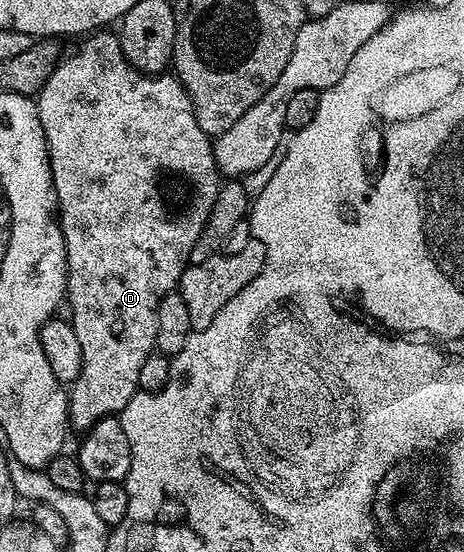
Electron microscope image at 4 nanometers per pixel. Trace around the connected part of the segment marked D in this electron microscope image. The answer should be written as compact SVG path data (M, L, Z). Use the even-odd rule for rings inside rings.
M95 32L90 36L84 37L83 42L79 46L79 50L75 50L71 55L60 60L55 70L45 80L45 84L34 99L34 106L39 113L41 120L41 128L45 132L45 140L47 141L47 155L51 161L51 175L53 176L53 188L55 189L55 205L57 207L57 217L59 219L59 226L63 230L63 242L67 245L67 293L66 297L71 304L73 304L73 314L69 319L73 332L77 332L77 340L81 343L81 376L77 376L75 382L70 383L69 397L67 400L67 416L72 427L75 426L79 432L86 432L90 426L97 424L97 420L102 418L109 418L118 416L125 408L125 404L129 404L129 400L139 390L139 373L145 364L145 360L155 350L155 337L157 336L157 316L155 309L161 304L161 300L166 294L172 293L178 287L181 276L183 275L185 264L191 261L191 249L193 244L197 244L197 236L201 236L201 228L205 228L205 220L209 220L209 212L213 208L213 200L217 200L217 192L221 185L221 175L219 166L215 162L215 148L212 139L201 128L201 124L197 124L197 116L193 112L193 104L191 98L187 94L187 89L180 84L179 79L175 77L174 73L164 72L157 75L143 74L140 70L134 70L125 60L125 56L121 52L121 44L119 43L118 33L115 32Z

